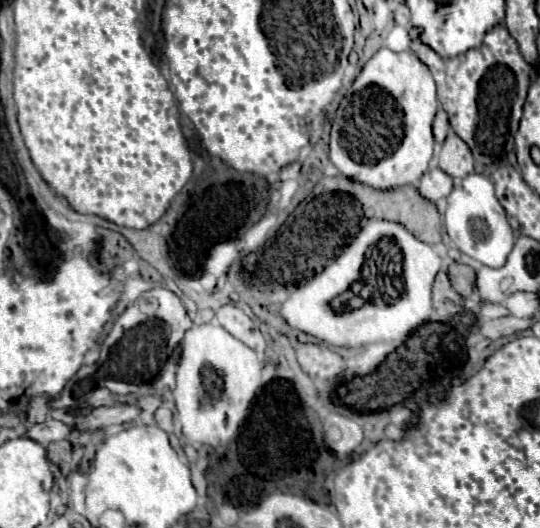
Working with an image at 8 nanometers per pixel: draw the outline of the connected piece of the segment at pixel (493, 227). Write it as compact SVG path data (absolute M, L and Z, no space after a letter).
M469 174L467 178L463 178L447 198L445 228L449 238L463 254L475 258L483 266L499 268L503 266L503 262L507 262L507 254L513 250L515 232L511 230L507 214L495 198L493 188L493 182L489 178L483 178L483 174Z

